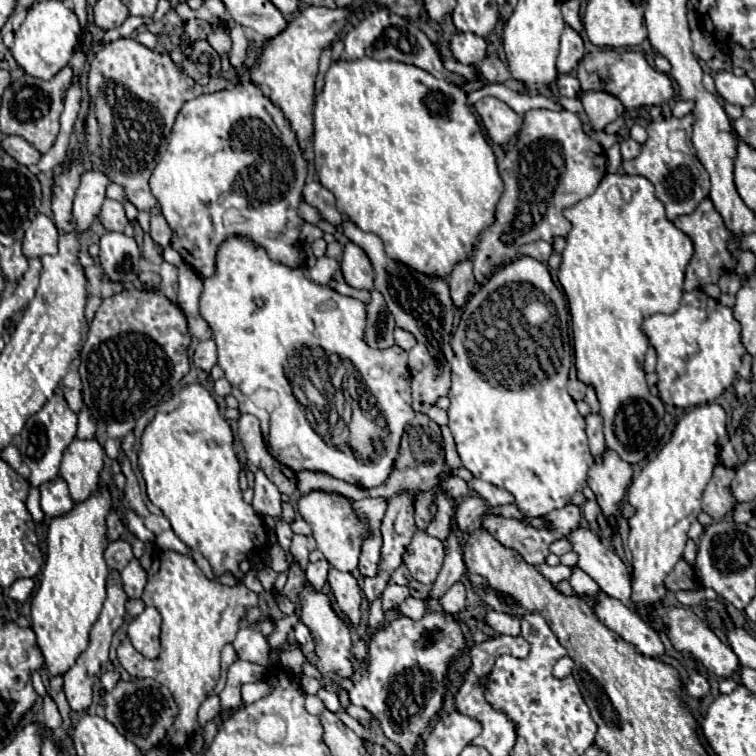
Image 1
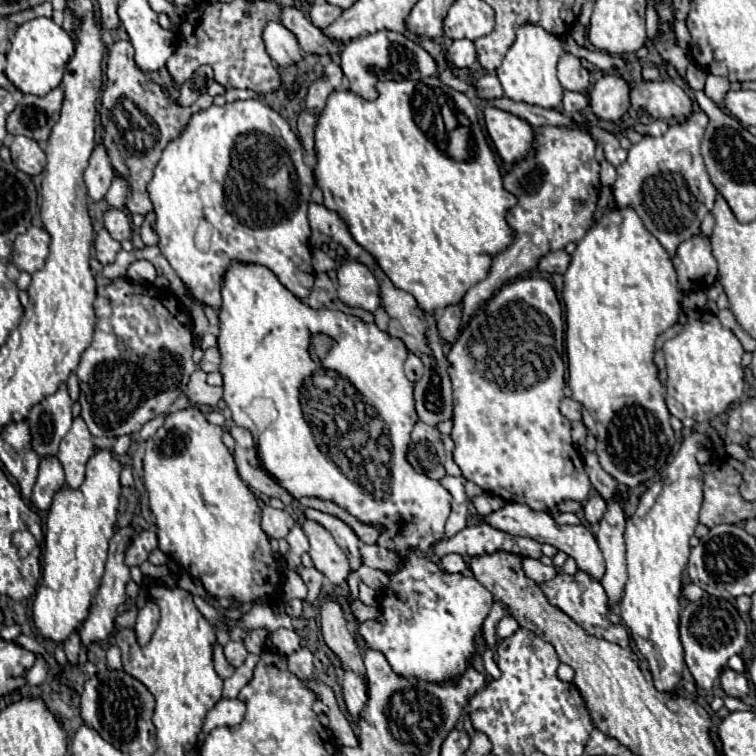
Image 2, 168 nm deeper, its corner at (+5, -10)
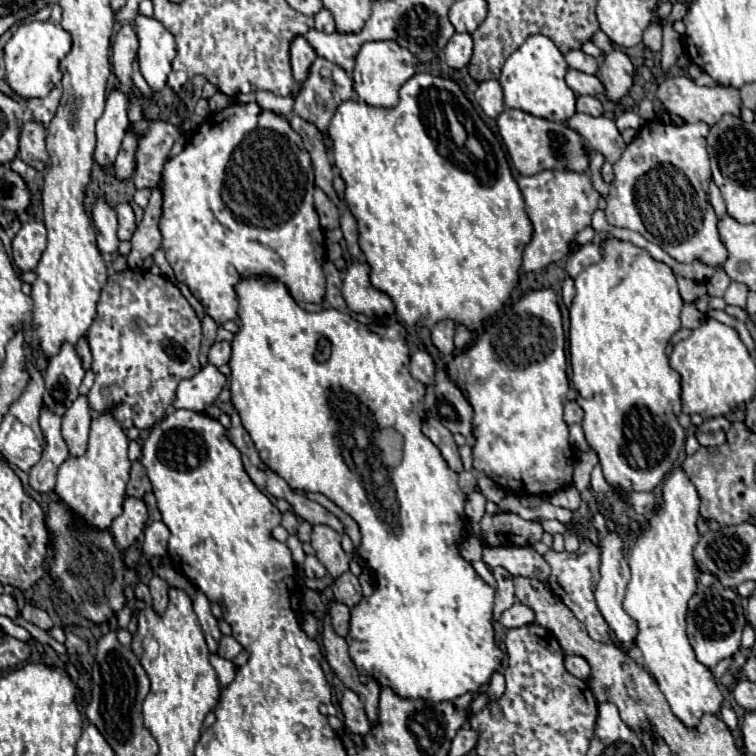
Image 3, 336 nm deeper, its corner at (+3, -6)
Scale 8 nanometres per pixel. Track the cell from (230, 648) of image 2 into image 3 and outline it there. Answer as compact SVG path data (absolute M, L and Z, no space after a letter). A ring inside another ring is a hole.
M221 636L219 648L217 648L217 654L219 654L221 658L233 660L241 650L243 650L243 646L241 646L233 636Z

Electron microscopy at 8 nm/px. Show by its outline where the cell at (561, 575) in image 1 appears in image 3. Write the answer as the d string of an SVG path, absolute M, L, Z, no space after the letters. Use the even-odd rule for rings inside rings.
M485 546L483 548L483 562L489 568L503 566L509 570L513 576L525 576L525 578L535 578L541 582L547 582L551 568L545 562L541 554L537 554L531 546Z

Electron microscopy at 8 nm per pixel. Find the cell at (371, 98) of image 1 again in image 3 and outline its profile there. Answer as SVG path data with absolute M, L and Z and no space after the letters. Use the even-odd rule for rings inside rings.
M415 74L413 78L409 78L401 90L399 90L399 104L395 108L375 108L369 106L365 102L343 102L329 126L329 136L333 140L333 158L335 158L335 166L341 170L341 178L345 180L347 188L345 188L345 202L351 210L351 214L357 218L359 224L359 246L365 252L365 258L371 266L371 284L379 290L385 292L393 304L395 304L395 312L397 316L409 324L409 326L425 326L425 328L433 328L437 322L441 320L453 320L455 324L463 324L469 330L477 330L483 326L483 322L487 322L489 318L493 318L499 310L503 310L505 302L511 298L513 290L519 284L519 272L521 272L521 256L525 246L531 242L533 236L533 224L527 218L525 210L523 210L523 196L521 190L511 174L509 162L507 162L507 154L503 150L501 144L495 144L495 136L481 124L479 114L473 110L473 104L465 98L465 94L461 92L461 88L453 82L453 80L445 80L439 76L431 76L431 74ZM473 126L475 136L481 140L487 158L479 160L475 158L467 148L465 142L469 138L469 128Z

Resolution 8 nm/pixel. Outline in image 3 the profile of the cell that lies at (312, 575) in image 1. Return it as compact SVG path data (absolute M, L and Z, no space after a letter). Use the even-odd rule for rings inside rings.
M307 556L307 560L305 560L305 574L307 574L307 578L321 578L321 576L325 576L327 574L327 570L325 570L325 566L315 558L315 556Z

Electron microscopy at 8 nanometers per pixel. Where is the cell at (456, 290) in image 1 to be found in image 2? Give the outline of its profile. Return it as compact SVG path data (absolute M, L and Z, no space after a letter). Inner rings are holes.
M451 304L437 312L437 326L439 326L439 334L443 340L455 342L459 334L459 326L461 326L461 314L463 314L461 304Z

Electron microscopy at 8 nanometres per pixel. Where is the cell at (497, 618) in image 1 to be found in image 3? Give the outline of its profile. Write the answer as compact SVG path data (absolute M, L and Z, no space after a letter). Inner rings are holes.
M515 602L511 608L507 608L499 622L505 626L505 628L519 628L519 626L525 626L525 624L531 624L535 620L535 612L531 608L527 608L525 604L521 602Z

